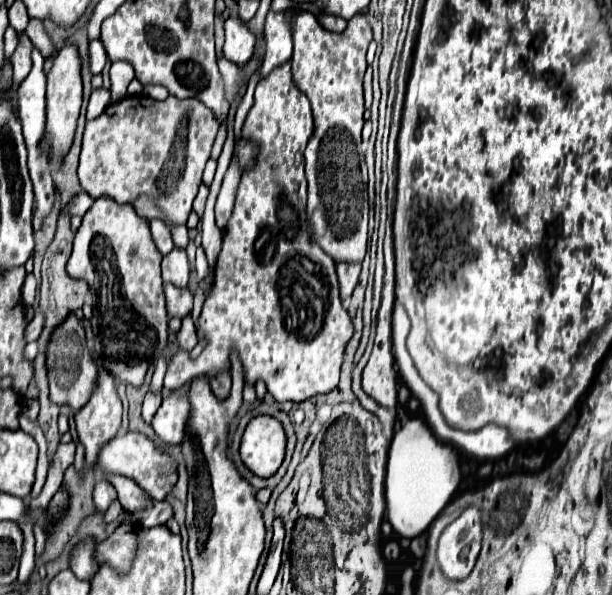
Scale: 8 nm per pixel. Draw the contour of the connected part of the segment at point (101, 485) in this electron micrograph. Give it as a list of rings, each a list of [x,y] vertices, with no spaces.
[[[99,481],[95,485],[95,491],[93,491],[93,499],[95,499],[95,505],[97,505],[97,511],[107,511],[109,503],[117,497],[117,491],[115,487],[109,483],[109,481]]]

